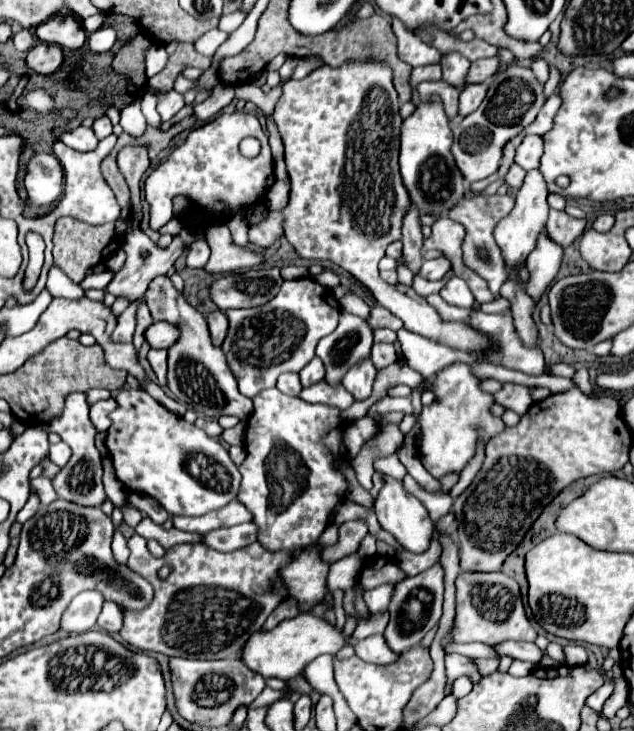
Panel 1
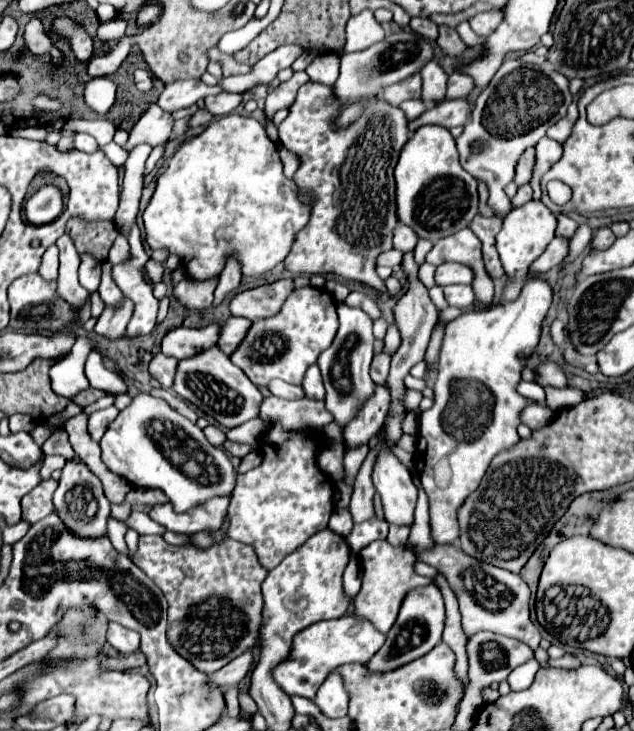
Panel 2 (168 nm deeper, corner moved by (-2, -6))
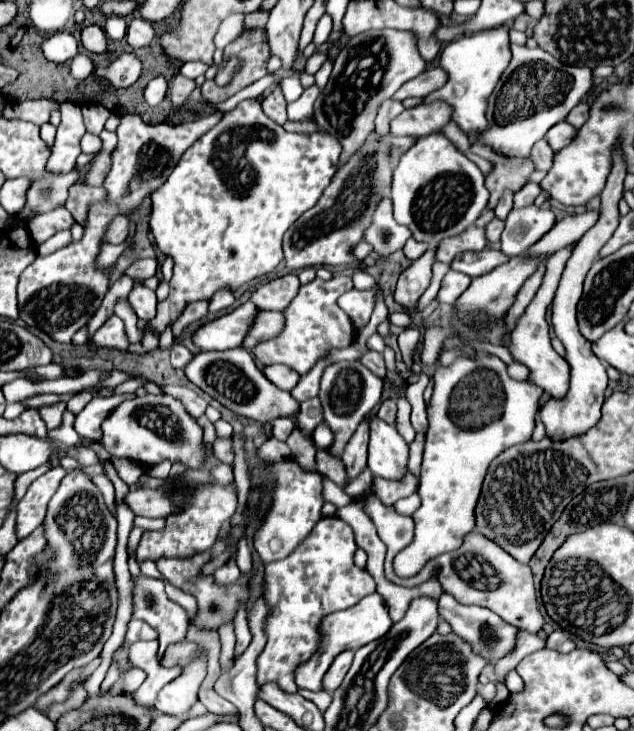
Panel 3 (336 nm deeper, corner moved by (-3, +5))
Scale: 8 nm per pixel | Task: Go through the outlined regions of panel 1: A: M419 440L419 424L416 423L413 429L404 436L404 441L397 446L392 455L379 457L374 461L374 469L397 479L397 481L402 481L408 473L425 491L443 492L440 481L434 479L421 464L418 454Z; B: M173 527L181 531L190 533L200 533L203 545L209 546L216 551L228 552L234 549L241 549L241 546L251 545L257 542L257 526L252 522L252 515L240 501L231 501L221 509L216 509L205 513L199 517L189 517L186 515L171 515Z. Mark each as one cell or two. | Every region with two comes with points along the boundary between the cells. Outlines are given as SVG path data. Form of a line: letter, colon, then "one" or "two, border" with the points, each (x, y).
A: two, border (402, 443), (397, 450), (397, 457), (407, 472)
B: two, border (251, 522), (240, 522), (230, 526), (212, 528), (201, 534)

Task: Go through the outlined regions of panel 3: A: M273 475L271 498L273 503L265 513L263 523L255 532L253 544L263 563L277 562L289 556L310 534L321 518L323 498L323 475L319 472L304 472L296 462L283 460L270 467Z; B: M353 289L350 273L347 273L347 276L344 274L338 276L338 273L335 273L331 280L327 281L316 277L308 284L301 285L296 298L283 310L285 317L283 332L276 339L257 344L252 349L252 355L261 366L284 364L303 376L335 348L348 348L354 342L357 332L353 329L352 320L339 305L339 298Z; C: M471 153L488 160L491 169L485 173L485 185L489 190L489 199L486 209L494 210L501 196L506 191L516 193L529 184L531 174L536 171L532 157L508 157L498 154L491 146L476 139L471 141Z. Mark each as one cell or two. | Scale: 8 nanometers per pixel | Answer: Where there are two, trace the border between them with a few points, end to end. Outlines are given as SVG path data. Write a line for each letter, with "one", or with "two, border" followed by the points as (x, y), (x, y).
A: one
B: one
C: one

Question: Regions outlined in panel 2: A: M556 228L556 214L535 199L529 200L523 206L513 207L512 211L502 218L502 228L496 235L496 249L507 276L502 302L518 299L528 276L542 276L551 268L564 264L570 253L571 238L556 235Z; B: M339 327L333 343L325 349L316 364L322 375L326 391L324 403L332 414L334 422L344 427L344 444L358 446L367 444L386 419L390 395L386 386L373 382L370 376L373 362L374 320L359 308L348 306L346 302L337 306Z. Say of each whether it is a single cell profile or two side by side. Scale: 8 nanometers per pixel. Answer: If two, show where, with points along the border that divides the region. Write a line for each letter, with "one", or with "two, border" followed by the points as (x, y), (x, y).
A: two, border (556, 235), (532, 262), (529, 267), (530, 274)
B: two, border (375, 383), (372, 393), (344, 427)

